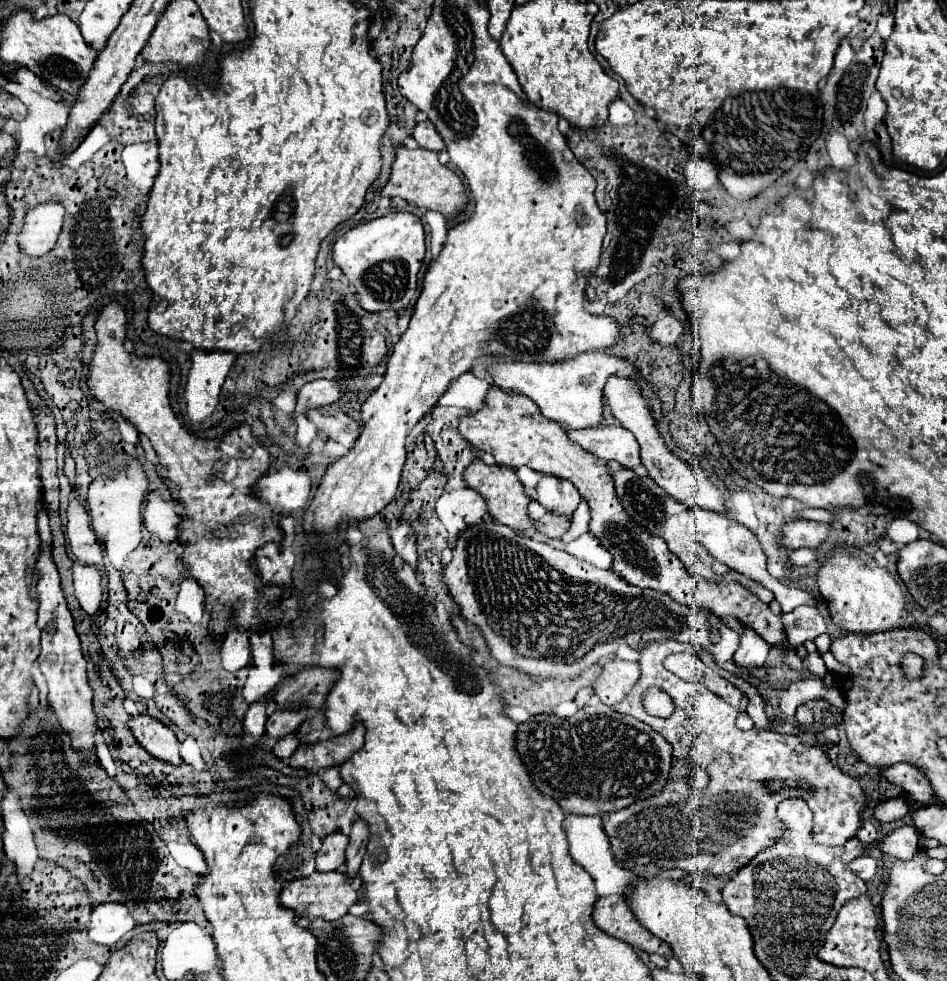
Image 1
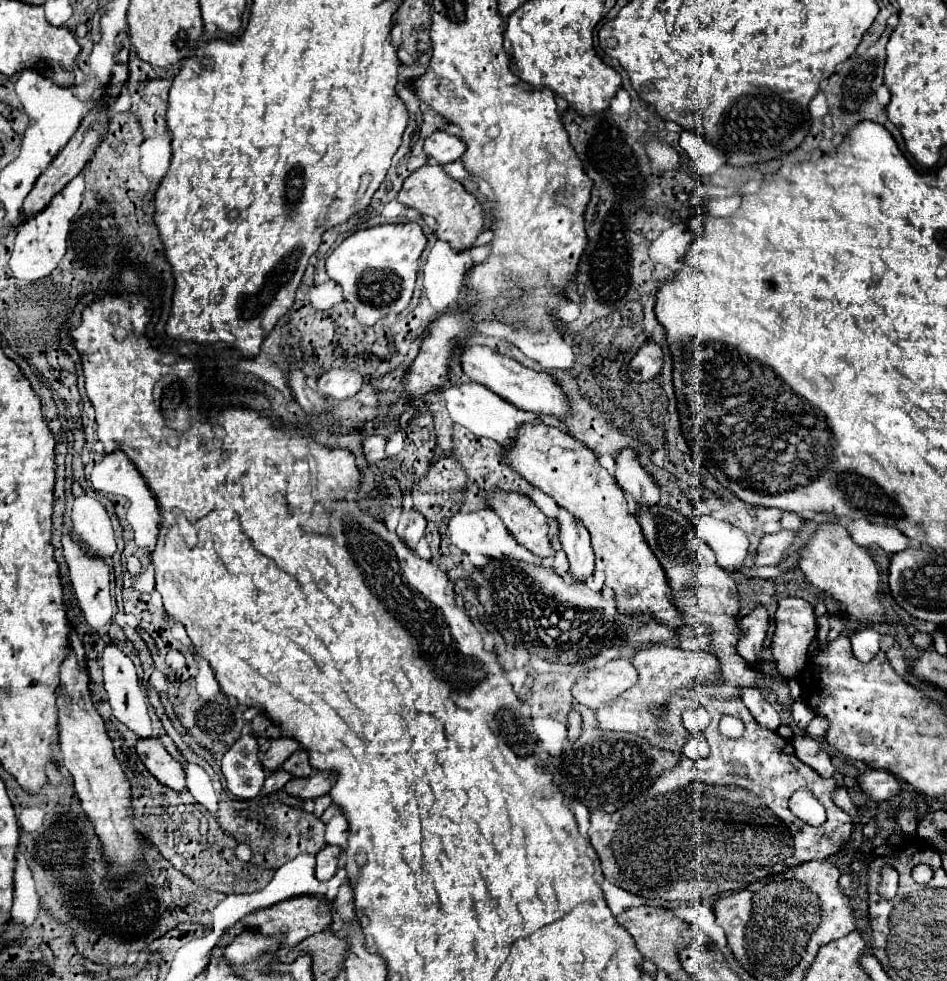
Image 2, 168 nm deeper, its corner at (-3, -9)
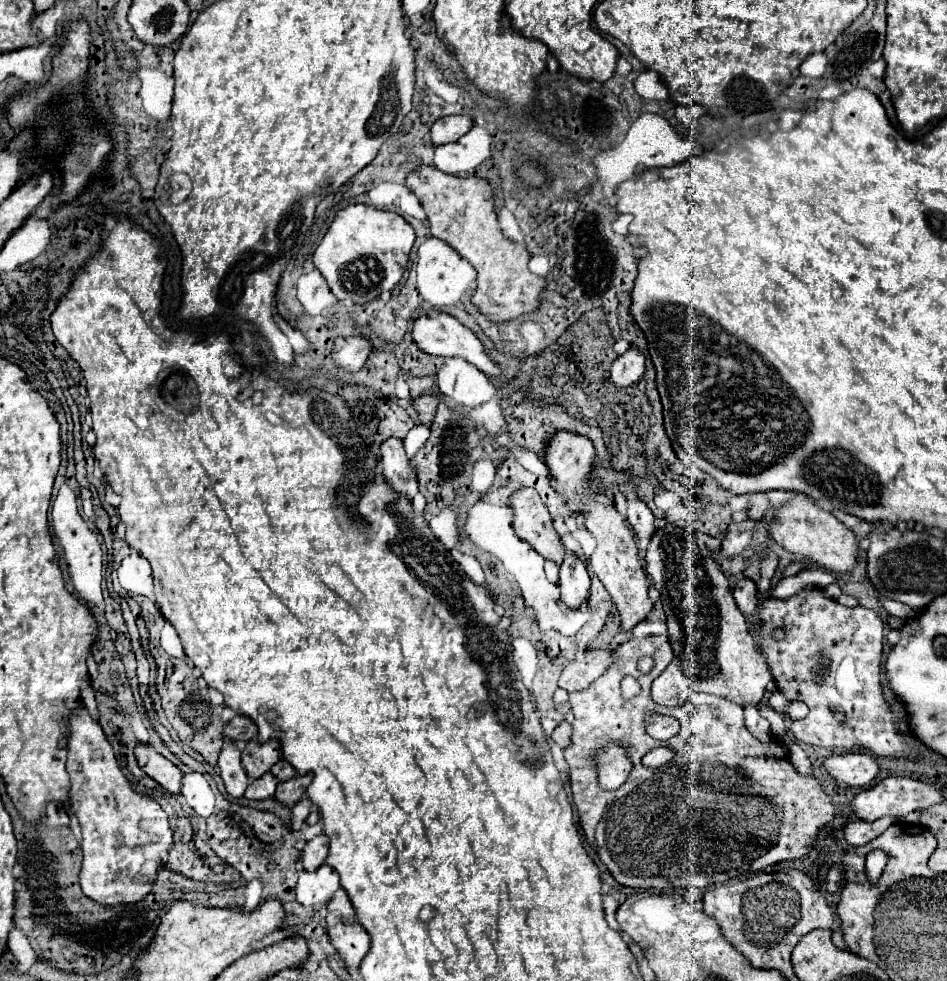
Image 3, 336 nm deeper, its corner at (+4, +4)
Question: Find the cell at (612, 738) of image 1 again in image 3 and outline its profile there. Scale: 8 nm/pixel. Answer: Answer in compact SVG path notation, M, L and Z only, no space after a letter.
M608 742L606 748L598 750L594 756L598 784L604 790L618 790L628 774L632 772L632 762L628 758L630 748L622 742Z

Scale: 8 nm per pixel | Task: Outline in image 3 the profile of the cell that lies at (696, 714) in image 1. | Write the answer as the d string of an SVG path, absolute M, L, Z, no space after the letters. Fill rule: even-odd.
M668 636L632 638L620 644L614 654L618 660L612 668L608 668L604 676L592 682L592 686L584 692L570 694L570 706L574 714L572 744L564 750L564 758L570 766L572 796L580 816L580 826L586 834L586 842L594 848L600 862L608 868L614 880L622 886L638 890L670 890L690 886L704 888L728 882L728 874L732 872L760 872L766 866L792 858L802 858L804 854L808 854L818 838L818 832L834 820L834 804L816 778L802 776L796 772L796 768L786 756L786 746L778 740L772 740L770 744L762 744L760 740L756 740L744 724L742 706L732 704L720 696L696 694L682 706L674 708L656 704L650 698L652 680L660 674L658 670L664 670L674 658ZM644 656L650 656L654 660L654 668L648 674L642 674L638 670L638 662ZM626 674L634 676L642 686L642 692L632 700L624 700L620 694L620 680ZM646 710L678 718L680 732L666 742L650 738L642 726L642 714ZM606 740L628 742L632 748L632 752L628 754L634 764L632 774L614 792L606 792L598 786L596 770L592 764L592 752L604 746ZM658 746L672 748L676 756L660 768L646 768L640 762L638 752L648 752Z

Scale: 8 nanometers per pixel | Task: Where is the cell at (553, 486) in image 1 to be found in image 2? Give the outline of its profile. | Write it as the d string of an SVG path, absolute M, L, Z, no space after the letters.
M565 509L559 511L559 527L561 527L559 539L569 561L569 575L575 581L587 581L593 575L595 567L587 529L583 529L579 521L571 519Z

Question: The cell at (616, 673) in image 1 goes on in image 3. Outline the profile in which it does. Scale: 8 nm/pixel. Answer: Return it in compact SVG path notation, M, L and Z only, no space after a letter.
M590 650L590 652L584 652L580 658L572 660L564 668L558 686L564 688L566 692L584 690L600 674L604 674L606 668L610 668L614 662L616 662L616 658L614 658L614 652L610 652L610 650Z

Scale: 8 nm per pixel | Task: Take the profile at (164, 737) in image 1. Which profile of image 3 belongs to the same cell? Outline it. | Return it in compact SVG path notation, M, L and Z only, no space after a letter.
M142 742L136 744L134 754L136 754L136 760L138 760L140 768L150 778L154 778L160 786L164 786L172 794L180 792L182 770L176 764L172 764L170 760L166 760L162 754L158 754L152 744L142 744Z

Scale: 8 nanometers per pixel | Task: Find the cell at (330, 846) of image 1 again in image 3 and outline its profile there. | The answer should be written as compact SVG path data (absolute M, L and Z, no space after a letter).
M320 834L316 838L312 838L310 842L306 842L304 850L302 850L302 866L304 870L318 870L324 860L328 856L328 836Z

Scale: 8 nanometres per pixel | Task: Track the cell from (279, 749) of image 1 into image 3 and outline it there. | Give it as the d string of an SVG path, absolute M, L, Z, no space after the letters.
M266 772L264 776L260 776L260 780L252 780L252 782L248 784L244 798L250 798L250 800L270 798L270 796L274 796L276 784L278 784L278 780L276 780L270 772Z

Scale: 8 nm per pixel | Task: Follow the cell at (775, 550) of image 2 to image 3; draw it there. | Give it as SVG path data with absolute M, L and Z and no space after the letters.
M744 520L744 522L734 522L730 524L724 540L722 540L722 552L728 556L740 554L746 546L752 542L756 522L754 520Z

